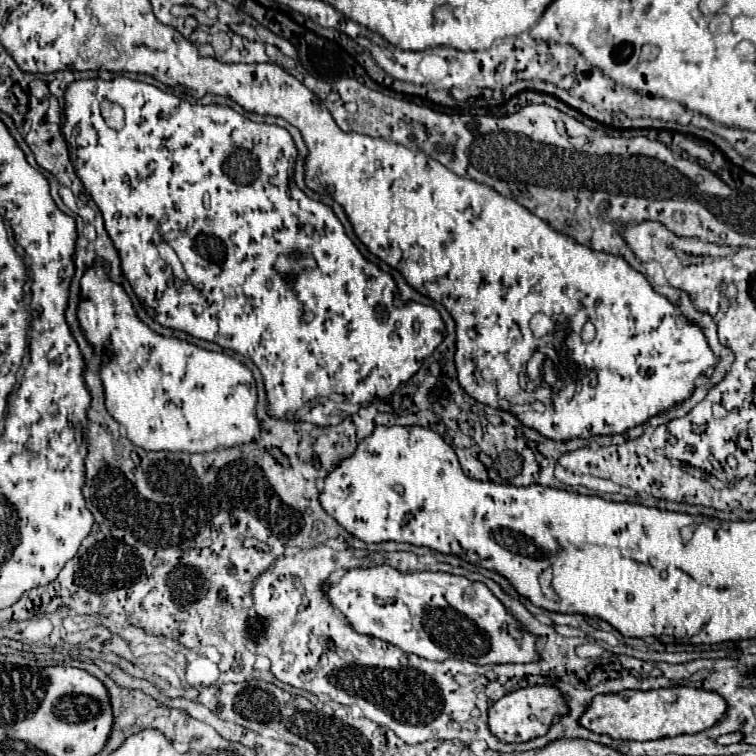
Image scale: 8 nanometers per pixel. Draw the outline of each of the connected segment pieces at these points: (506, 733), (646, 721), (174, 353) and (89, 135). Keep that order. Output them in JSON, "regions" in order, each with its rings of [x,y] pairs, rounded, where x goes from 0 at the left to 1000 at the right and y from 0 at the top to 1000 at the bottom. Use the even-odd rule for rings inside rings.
{"regions":[[[[700,907],[687,910],[647,937],[647,966],[665,981],[697,981],[710,974],[721,974],[734,952],[753,944],[747,921],[737,907]]],[[[890,907],[872,913],[824,913],[819,918],[792,918],[769,950],[769,958],[790,971],[806,971],[813,979],[872,979],[898,971],[922,971],[959,950],[962,929],[927,910]]],[[[136,349],[118,354],[107,368],[104,426],[126,463],[142,458],[152,466],[149,476],[134,487],[139,511],[139,537],[144,548],[168,569],[168,579],[192,595],[224,598],[282,598],[340,579],[340,513],[329,487],[306,471],[276,466],[234,447],[216,447],[197,437],[179,415],[165,384],[147,373]]],[[[165,101],[149,103],[149,106],[136,106],[136,103],[118,103],[118,106],[99,106],[89,114],[86,119],[86,140],[83,140],[83,151],[86,151],[86,161],[83,161],[83,180],[91,190],[99,190],[99,209],[97,209],[97,220],[99,228],[104,233],[104,238],[110,241],[112,251],[120,257],[120,262],[126,265],[126,270],[131,272],[136,288],[139,288],[139,304],[160,341],[160,357],[165,362],[165,368],[171,370],[176,386],[181,389],[181,394],[187,397],[187,402],[192,405],[192,410],[197,413],[197,418],[202,418],[213,431],[221,434],[231,434],[239,439],[253,442],[255,447],[266,447],[274,452],[284,452],[292,460],[308,463],[313,468],[321,468],[324,474],[329,474],[348,497],[351,505],[351,521],[353,521],[353,548],[358,553],[390,553],[401,556],[401,558],[411,558],[419,563],[440,563],[440,561],[451,561],[459,550],[467,550],[475,540],[488,537],[493,529],[507,529],[515,521],[520,521],[528,508],[544,503],[546,495],[552,495],[552,489],[557,487],[560,476],[567,474],[575,460],[586,452],[589,447],[589,426],[581,415],[578,407],[573,405],[562,405],[554,399],[536,399],[528,402],[525,399],[525,376],[520,370],[517,362],[507,360],[501,352],[496,352],[493,347],[488,347],[475,328],[467,323],[467,317],[456,310],[454,296],[448,294],[448,288],[443,286],[443,280],[419,265],[411,265],[401,251],[396,251],[396,246],[388,238],[388,225],[390,225],[390,212],[393,212],[393,193],[385,183],[385,177],[364,164],[337,164],[329,156],[319,153],[316,148],[311,148],[303,140],[290,140],[290,138],[276,138],[276,140],[261,140],[261,138],[250,138],[229,124],[221,124],[200,111],[184,108],[184,106],[171,106]],[[142,130],[149,138],[157,138],[165,146],[165,169],[160,175],[152,175],[147,169],[142,169],[136,161],[128,161],[134,156],[126,156],[118,146],[120,132],[136,132]],[[311,204],[311,222],[298,225],[298,217],[303,217],[303,206]],[[298,228],[311,228],[311,241],[303,241],[303,235],[298,235]],[[216,286],[224,288],[224,294],[218,294],[216,299]],[[226,304],[226,307],[242,307],[245,312],[237,315],[221,315],[224,323],[231,325],[245,360],[250,362],[250,373],[239,373],[231,370],[229,378],[221,378],[224,370],[224,354],[216,354],[216,344],[210,339],[208,323],[213,317],[213,312],[218,312],[216,307]],[[385,331],[393,331],[398,336],[411,336],[419,344],[419,357],[422,360],[406,360],[401,368],[390,368],[385,373],[377,373],[374,368],[366,368],[366,360],[361,357],[361,347],[369,336],[382,336]],[[258,376],[266,376],[269,384],[258,384]]]]}

